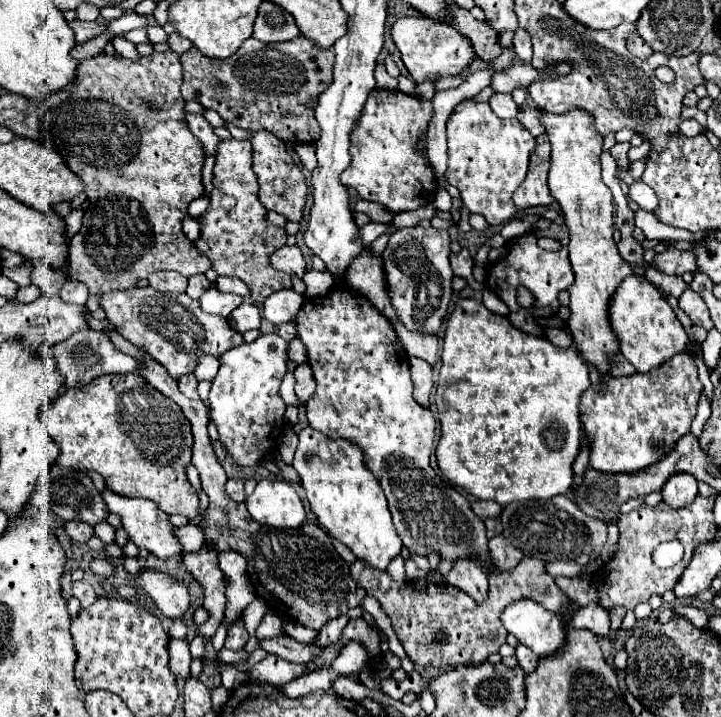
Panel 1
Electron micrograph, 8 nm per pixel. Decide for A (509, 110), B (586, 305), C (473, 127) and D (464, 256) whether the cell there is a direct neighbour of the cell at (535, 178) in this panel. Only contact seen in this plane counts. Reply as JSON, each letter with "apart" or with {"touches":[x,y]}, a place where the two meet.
{"A":"apart","B":{"touches":[549,167]},"C":{"touches":[525,175]},"D":"apart"}

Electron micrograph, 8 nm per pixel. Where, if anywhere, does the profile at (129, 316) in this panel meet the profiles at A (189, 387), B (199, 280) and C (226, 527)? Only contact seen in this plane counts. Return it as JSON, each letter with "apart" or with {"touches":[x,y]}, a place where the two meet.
{"A":{"touches":[185,374]},"B":{"touches":[190,296]},"C":{"touches":[159,364]}}

